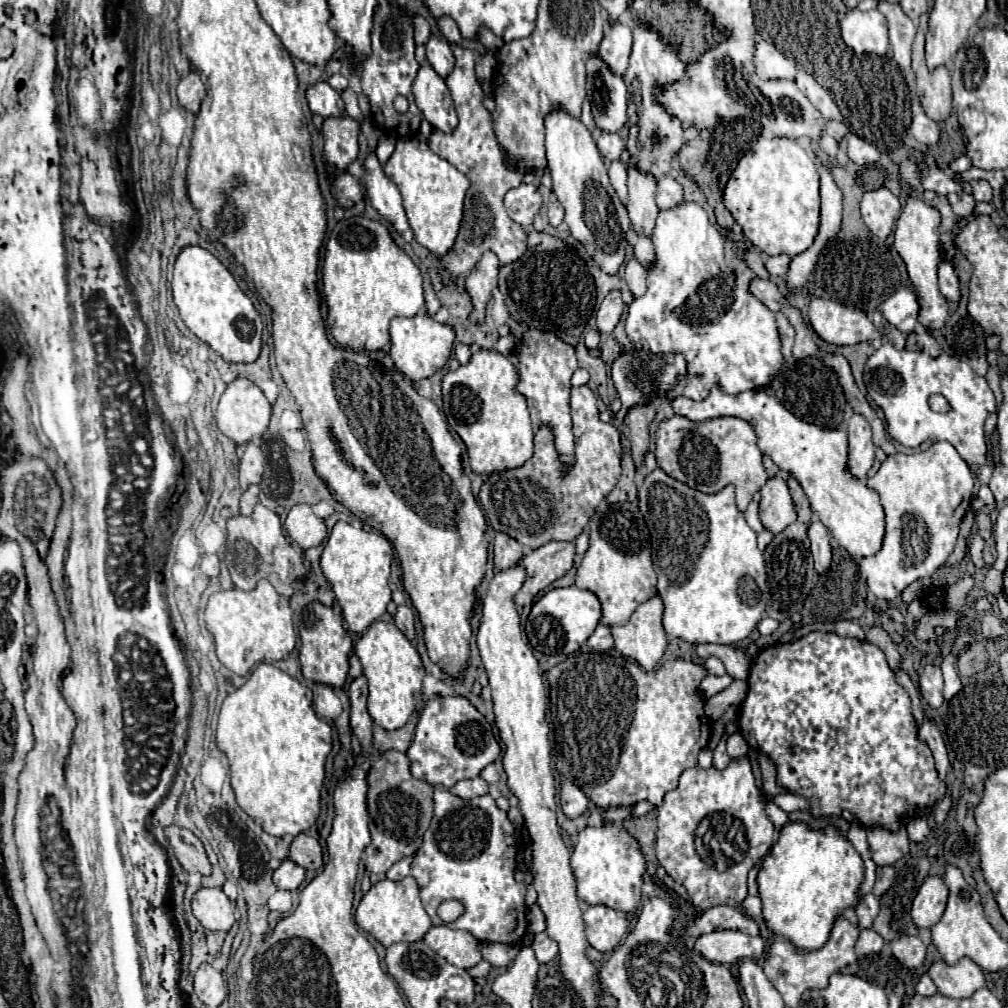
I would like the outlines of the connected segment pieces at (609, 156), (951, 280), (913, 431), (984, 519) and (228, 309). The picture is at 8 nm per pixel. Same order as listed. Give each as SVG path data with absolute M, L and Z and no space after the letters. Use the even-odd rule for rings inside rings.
M595 135L595 141L597 141L597 147L599 147L605 163L613 163L613 161L621 159L621 153L625 147L621 135Z
M941 261L939 263L939 291L949 299L949 301L959 301L959 279L955 275L955 269L951 263Z
M883 343L865 365L867 393L883 409L885 419L887 419L887 433L903 447L919 447L925 441L949 441L959 451L959 455L967 461L967 465L985 465L987 463L987 441L985 441L983 425L989 413L997 413L995 395L989 389L985 377L977 375L967 363L947 353L942 354L933 359L929 355L907 351L907 349L897 351L891 343ZM931 395L943 395L949 401L951 411L945 415L931 411L929 407Z
M972 510L972 513L975 517L975 522L977 525L977 529L979 529L979 533L981 533L981 537L985 539L985 537L989 537L991 535L991 519L989 519L989 515L987 513L979 513L977 515L976 510Z
M187 245L177 255L173 267L173 301L183 323L201 341L209 343L225 361L253 363L261 351L261 317L251 299L239 289L229 269L207 249Z

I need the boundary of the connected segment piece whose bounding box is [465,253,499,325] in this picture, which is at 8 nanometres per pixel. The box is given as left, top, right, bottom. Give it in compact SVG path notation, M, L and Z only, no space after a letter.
M487 253L471 271L471 275L465 279L465 291L471 295L469 319L475 325L485 321L487 301L491 299L491 293L497 287L497 273L499 273L499 261L495 259L495 255Z

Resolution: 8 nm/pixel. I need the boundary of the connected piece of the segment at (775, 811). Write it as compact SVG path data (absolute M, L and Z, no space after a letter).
M769 799L769 803L767 803L767 807L765 807L765 811L767 811L767 817L771 819L771 823L773 823L773 827L775 827L775 831L781 831L781 827L789 821L789 817L787 817L787 813L785 811L781 811L771 799Z

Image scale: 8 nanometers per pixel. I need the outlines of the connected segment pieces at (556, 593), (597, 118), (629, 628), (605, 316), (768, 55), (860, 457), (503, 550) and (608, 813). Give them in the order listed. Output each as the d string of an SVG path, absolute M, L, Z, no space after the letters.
M571 585L571 587L547 591L533 605L525 623L525 633L527 633L529 645L537 651L545 655L555 655L555 653L569 655L569 653L575 653L591 637L591 631L595 631L599 621L601 621L601 603L597 595Z
M597 53L587 61L587 99L597 131L623 131L627 123L627 85L621 77L611 75Z
M655 595L635 609L627 625L611 629L615 649L623 657L635 659L645 671L653 671L667 649L661 617L663 601Z
M611 291L603 299L603 303L601 303L599 311L597 311L597 317L595 317L597 319L595 327L597 327L597 331L599 331L601 337L607 337L607 335L613 333L615 325L619 323L623 307L625 307L625 303L621 301L621 293L619 291Z
M759 43L755 49L755 65L761 79L795 79L797 75L795 61L787 59L775 45Z
M853 415L847 423L849 433L849 467L851 473L859 479L865 479L867 471L873 465L875 445L871 439L871 427L863 415Z
M497 533L495 545L493 545L493 555L495 555L495 569L505 571L505 569L511 569L513 565L517 565L523 559L525 549L515 539L511 539L509 535Z
M617 807L617 808L609 808L607 810L601 811L601 816L605 821L624 821L631 817L631 807Z

